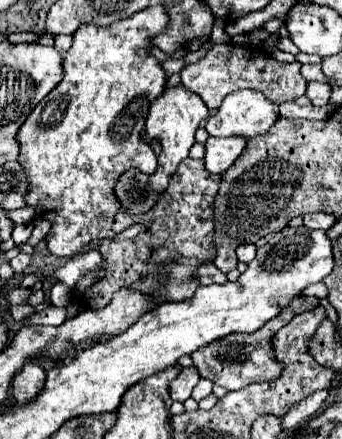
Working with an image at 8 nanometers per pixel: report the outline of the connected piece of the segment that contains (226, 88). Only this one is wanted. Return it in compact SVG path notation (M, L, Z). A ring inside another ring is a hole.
M228 41L222 45L214 45L206 57L184 67L180 77L186 89L206 99L208 109L218 109L224 97L238 89L258 89L268 99L272 99L272 103L282 105L306 93L306 83L300 83L298 69L300 69L300 63L280 63L274 57L270 57L270 53L264 47L238 45L238 43Z

